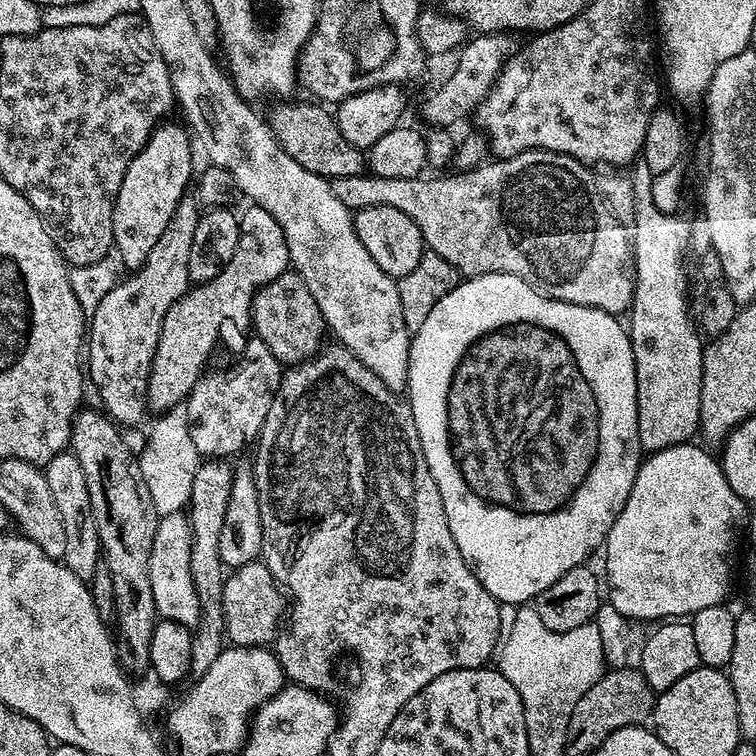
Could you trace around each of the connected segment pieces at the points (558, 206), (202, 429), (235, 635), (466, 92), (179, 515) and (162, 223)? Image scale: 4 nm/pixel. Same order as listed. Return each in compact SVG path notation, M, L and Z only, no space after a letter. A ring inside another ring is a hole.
M520 152L491 162L459 171L458 176L436 174L433 180L424 180L423 175L382 178L359 174L338 177L331 185L338 202L353 213L370 206L394 206L394 210L402 210L418 226L427 251L446 258L461 277L514 274L555 300L597 308L614 317L619 317L620 312L627 313L636 289L630 232L614 218L608 203L598 194L596 172L560 152Z
M252 338L233 368L210 372L201 375L186 401L191 441L201 457L232 458L247 440L255 441L259 437L266 414L270 414L272 393L280 385L282 365L266 342Z
M259 559L231 569L225 575L220 601L224 615L224 634L229 645L259 648L275 641L286 616L286 593Z
M502 32L476 34L459 49L456 69L441 82L424 100L420 112L429 120L429 125L448 128L459 122L463 116L475 113L477 106L492 88L496 76L504 69L504 64L514 51L513 37Z
M183 511L161 516L156 521L154 546L150 546L150 590L154 590L157 617L195 629L200 621L200 599L190 572L192 522Z
M183 123L167 124L153 132L146 146L130 162L126 178L122 178L122 186L118 190L112 219L112 242L115 255L120 255L121 262L128 270L144 265L158 238L162 238L162 230L166 230L170 214L174 214L178 202L185 199L184 187L187 184L189 187L194 176L193 141L190 139L189 129Z

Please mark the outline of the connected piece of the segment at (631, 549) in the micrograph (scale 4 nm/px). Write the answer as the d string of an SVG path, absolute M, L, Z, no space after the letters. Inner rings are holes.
M696 442L679 444L663 448L651 453L641 463L634 486L630 490L630 498L626 498L626 506L622 506L622 514L614 522L614 526L608 531L608 539L603 545L602 552L608 557L604 560L604 568L608 571L608 584L606 580L606 600L618 610L618 614L624 616L625 621L632 620L656 620L652 622L664 622L669 618L690 618L698 610L706 610L706 606L724 604L727 601L728 591L732 588L732 559L736 556L736 547L741 547L742 537L746 532L746 525L750 515L749 505L726 482L723 463L716 460L708 452L703 452Z

